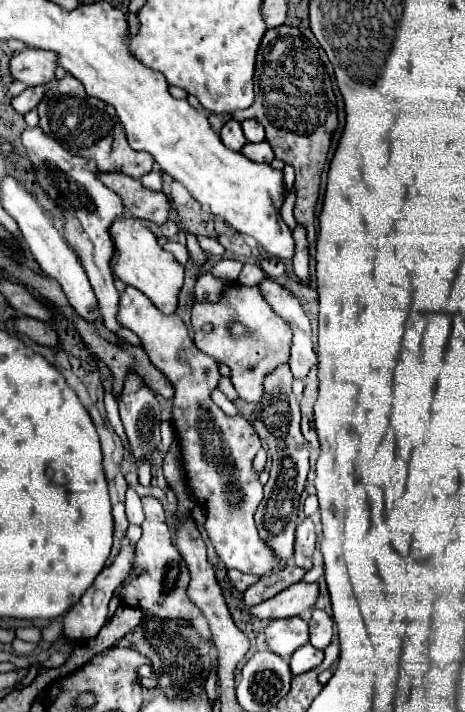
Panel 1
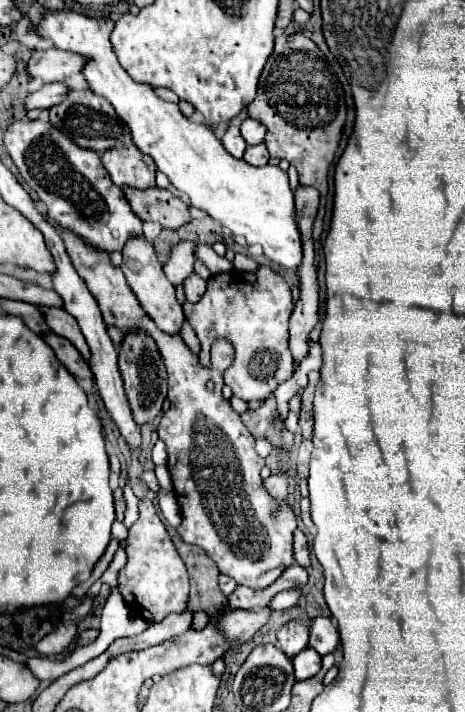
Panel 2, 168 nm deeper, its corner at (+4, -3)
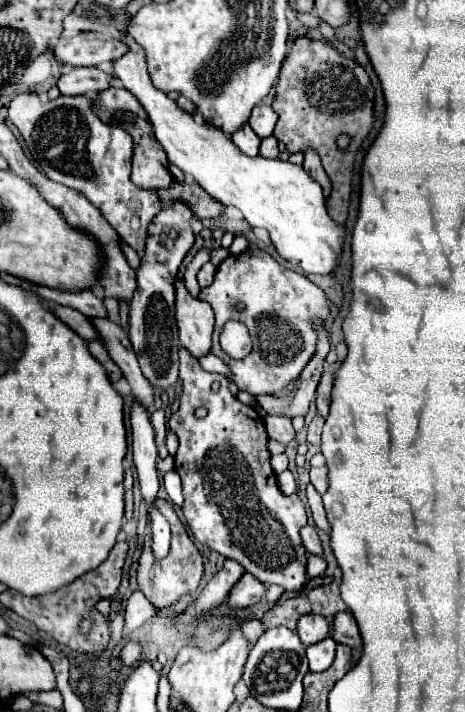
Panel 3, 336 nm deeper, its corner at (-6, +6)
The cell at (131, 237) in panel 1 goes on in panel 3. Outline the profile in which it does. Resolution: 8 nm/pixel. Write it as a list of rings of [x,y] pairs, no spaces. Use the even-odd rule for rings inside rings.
[[[176,279],[176,323],[180,329],[180,343],[192,357],[200,359],[210,353],[214,329],[212,307],[192,297],[180,279]]]

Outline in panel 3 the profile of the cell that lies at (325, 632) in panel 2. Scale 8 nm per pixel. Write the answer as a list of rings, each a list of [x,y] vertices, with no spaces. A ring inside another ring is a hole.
[[[350,611],[344,613],[336,613],[334,615],[334,631],[332,631],[332,639],[336,643],[344,643],[352,649],[360,649],[362,647],[362,637],[356,625],[356,619],[352,617]]]

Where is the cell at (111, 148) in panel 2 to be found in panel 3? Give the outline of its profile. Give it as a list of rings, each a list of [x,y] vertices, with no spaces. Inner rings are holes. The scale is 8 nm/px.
[[[110,87],[104,93],[98,93],[94,97],[94,111],[102,121],[112,121],[114,125],[120,125],[124,131],[128,131],[134,139],[134,161],[132,161],[132,183],[146,189],[168,189],[172,185],[172,175],[168,171],[168,159],[164,149],[154,137],[152,125],[148,121],[148,113],[140,105],[140,101],[126,89]]]

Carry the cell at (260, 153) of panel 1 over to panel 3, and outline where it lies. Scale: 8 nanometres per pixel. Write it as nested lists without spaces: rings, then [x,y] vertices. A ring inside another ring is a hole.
[[[266,137],[260,145],[260,155],[262,157],[268,157],[268,159],[276,159],[280,155],[280,149],[278,149],[278,139],[276,137]]]

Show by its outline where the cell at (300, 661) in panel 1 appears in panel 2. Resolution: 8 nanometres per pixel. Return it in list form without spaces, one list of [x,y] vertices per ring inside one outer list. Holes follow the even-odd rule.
[[[306,648],[306,650],[302,650],[300,654],[296,654],[292,658],[292,664],[294,664],[296,680],[312,678],[320,670],[320,654],[316,650],[312,650],[312,648]]]

